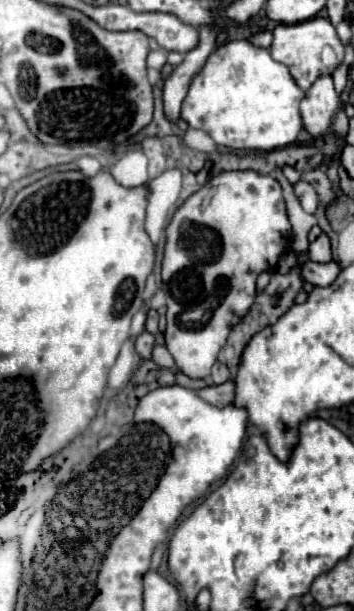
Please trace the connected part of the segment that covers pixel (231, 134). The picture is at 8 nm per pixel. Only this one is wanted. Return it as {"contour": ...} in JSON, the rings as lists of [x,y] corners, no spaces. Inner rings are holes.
{"contour":[[[231,40],[215,48],[201,72],[191,80],[189,92],[183,100],[181,118],[187,120],[191,128],[207,132],[219,146],[235,150],[253,150],[253,152],[271,152],[285,148],[297,140],[297,134],[303,130],[299,116],[299,102],[303,92],[293,82],[289,68],[281,62],[275,62],[267,50],[253,46],[249,40]]]}

